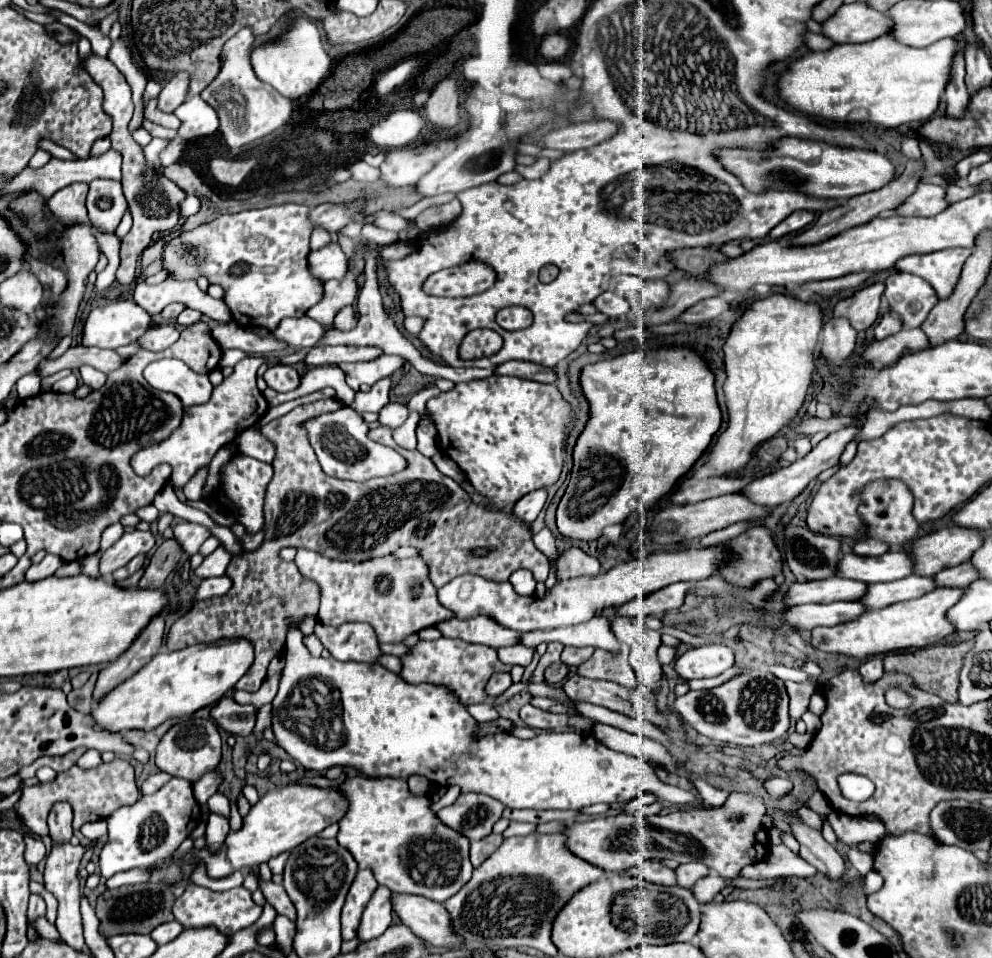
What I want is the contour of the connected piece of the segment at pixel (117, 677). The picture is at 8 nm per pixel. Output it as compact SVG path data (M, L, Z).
M156 615L150 621L150 625L142 631L142 635L132 643L132 647L98 673L94 693L92 693L94 703L98 703L98 699L102 699L106 691L114 689L118 683L124 683L142 665L146 665L160 651L162 635L164 635L164 619L162 615Z

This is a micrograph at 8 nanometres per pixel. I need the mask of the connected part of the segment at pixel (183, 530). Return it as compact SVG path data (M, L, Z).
M181 521L173 528L174 538L184 547L186 555L198 553L200 545L210 537L210 531L197 523Z

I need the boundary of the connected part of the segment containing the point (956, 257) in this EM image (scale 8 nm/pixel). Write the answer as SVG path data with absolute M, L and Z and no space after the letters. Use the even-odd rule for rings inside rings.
M944 249L936 253L926 253L926 255L910 255L910 257L898 259L898 265L894 265L892 269L922 277L934 287L940 299L946 299L952 295L960 279L960 271L970 255L972 255L972 249Z

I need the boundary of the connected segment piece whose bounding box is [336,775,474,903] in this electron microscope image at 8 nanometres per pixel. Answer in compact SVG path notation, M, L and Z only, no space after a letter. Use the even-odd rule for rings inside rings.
M348 777L346 783L340 785L342 793L350 801L350 809L346 817L338 823L340 831L336 835L336 841L352 853L352 857L358 863L358 869L370 869L376 881L384 887L388 887L392 893L410 893L410 895L422 895L432 901L444 903L448 897L458 893L472 875L472 863L468 859L468 839L460 835L458 831L452 831L446 827L430 809L432 799L428 795L414 795L408 789L408 783L404 779L368 779L368 777ZM412 839L440 839L440 841L452 841L461 854L460 875L452 881L452 885L446 887L426 887L424 883L414 883L408 871L410 851L408 845Z

